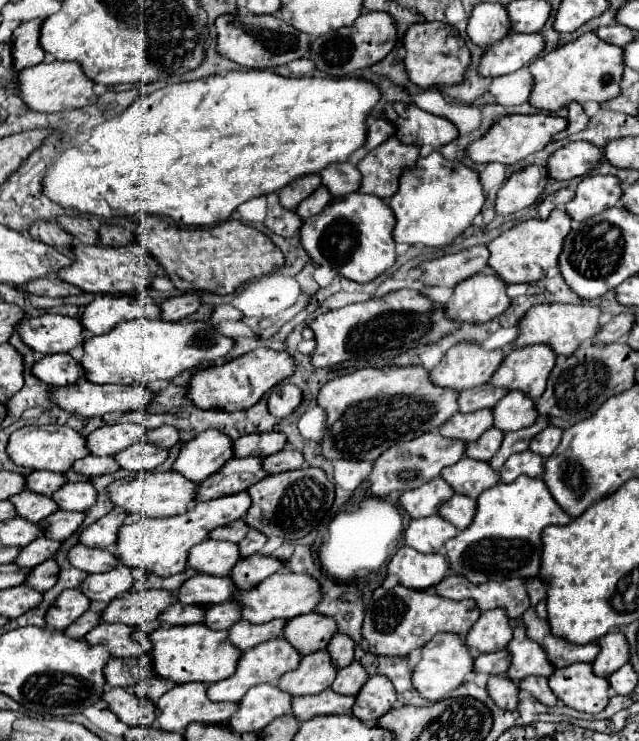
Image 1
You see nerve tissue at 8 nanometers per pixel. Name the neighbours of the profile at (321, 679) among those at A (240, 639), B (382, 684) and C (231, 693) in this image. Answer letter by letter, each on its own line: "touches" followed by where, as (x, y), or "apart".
A: apart
B: apart
C: touches (289, 670)

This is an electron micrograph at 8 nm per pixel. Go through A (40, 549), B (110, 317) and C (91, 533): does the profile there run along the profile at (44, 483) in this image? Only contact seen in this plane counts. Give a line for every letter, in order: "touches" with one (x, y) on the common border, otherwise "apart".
A: apart
B: apart
C: apart

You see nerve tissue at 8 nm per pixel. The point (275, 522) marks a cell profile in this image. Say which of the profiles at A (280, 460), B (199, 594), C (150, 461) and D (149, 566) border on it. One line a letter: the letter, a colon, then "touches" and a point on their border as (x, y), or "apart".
A: touches (287, 470)
B: apart
C: apart
D: touches (250, 503)

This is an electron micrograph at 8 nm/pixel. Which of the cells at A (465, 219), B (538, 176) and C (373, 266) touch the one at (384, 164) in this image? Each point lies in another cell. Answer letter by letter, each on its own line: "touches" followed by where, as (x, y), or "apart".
A: touches (400, 177)
B: apart
C: touches (373, 194)

